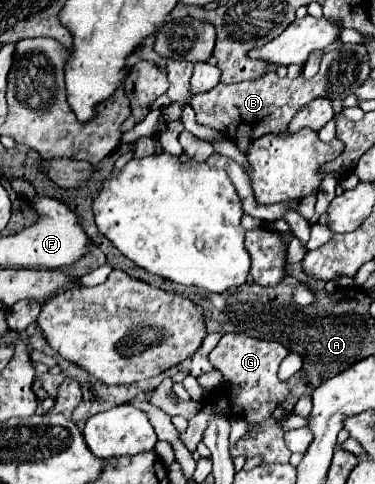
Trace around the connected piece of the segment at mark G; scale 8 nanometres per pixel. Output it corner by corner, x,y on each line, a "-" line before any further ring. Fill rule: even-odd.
225,334
209,354
209,360
213,362
213,366
217,370
221,370
225,384
223,384
221,390
211,394
203,402
201,412
195,418
189,420
189,428
181,434
183,444
193,452
197,448
197,444
203,440
203,430
207,428
209,416
213,412
223,412
223,414
231,412
231,414
241,414
249,422
249,428
253,424
261,426
261,430
255,438
251,438
249,432
247,432
237,442
237,446
231,446
233,458
243,454
247,458
249,456
261,456
263,462
287,464
289,458
291,458
291,450
283,444
283,430
281,430
281,426
277,426
277,422
293,412
293,406
299,400
299,396
311,394
311,388
301,380
299,374
291,376
285,382
279,380
277,368
287,354
289,354
289,350
277,340
259,340
259,338
251,338
251,336
245,336
245,334
-
233,384
239,384
237,396
225,396
225,386
233,386

